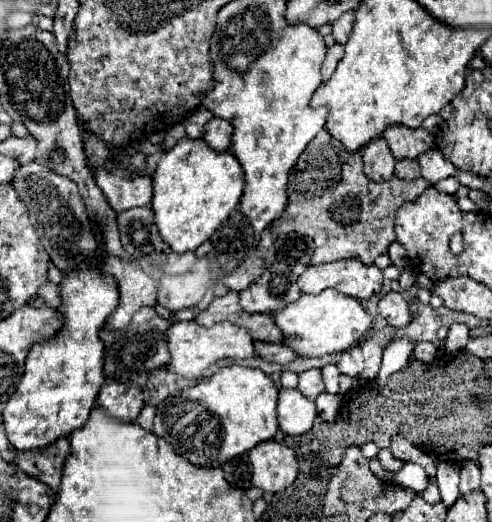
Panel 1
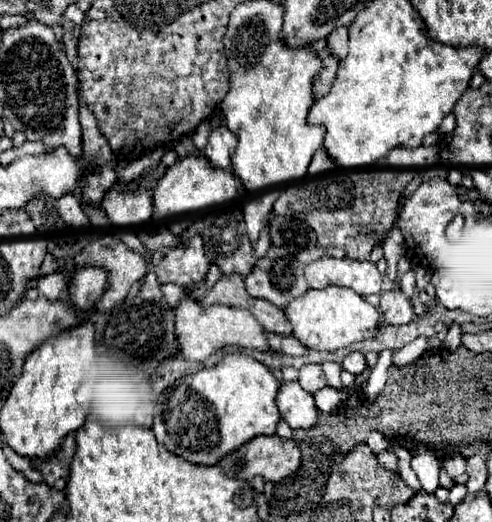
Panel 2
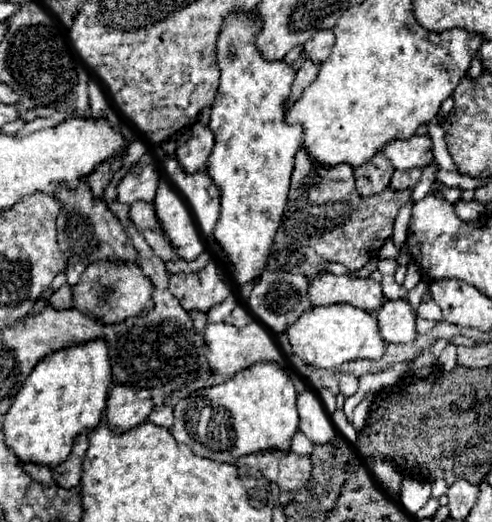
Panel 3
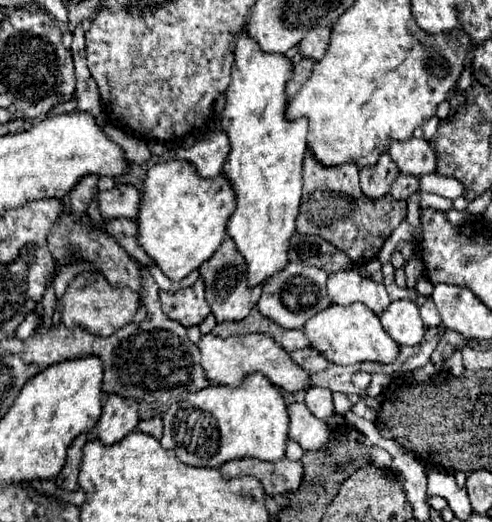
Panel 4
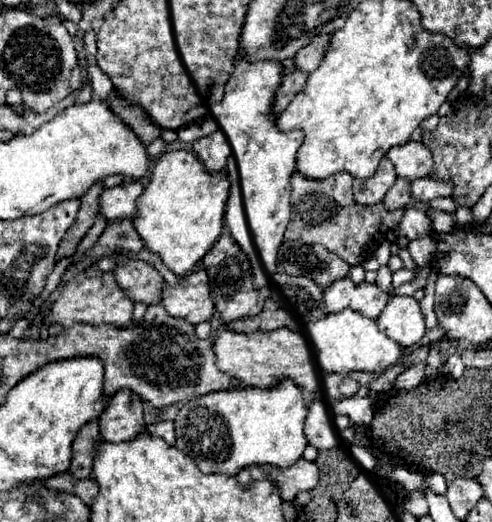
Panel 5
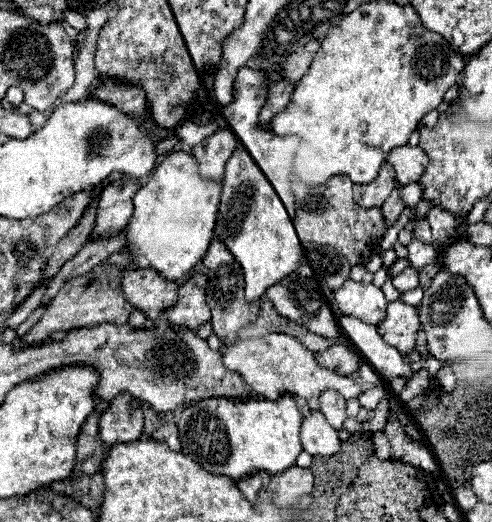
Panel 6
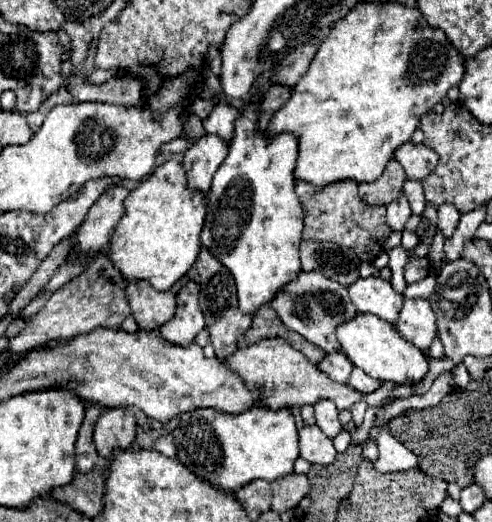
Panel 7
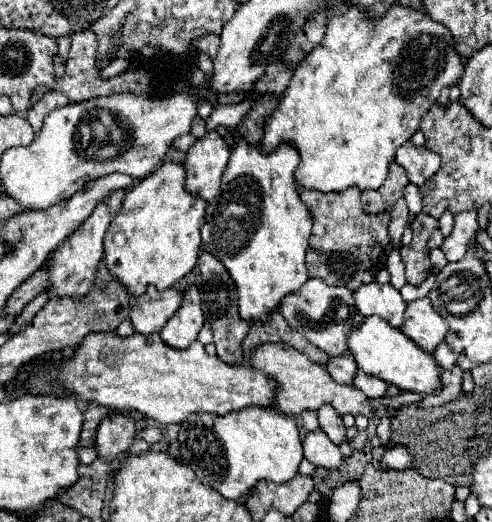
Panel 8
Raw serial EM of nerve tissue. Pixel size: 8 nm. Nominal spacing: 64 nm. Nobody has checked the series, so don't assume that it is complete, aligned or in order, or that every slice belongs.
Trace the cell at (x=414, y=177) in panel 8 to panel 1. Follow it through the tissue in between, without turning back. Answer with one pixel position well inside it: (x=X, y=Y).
(x=405, y=144)

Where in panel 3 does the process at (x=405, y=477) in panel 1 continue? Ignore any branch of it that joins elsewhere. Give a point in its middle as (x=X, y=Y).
(x=414, y=494)

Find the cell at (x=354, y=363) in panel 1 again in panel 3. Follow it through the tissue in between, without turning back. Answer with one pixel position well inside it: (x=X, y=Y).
(x=348, y=383)

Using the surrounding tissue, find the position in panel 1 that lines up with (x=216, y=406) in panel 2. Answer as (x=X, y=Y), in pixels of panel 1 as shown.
(x=219, y=418)

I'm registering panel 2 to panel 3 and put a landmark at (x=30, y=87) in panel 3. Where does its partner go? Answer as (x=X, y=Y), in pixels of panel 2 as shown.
(x=20, y=104)

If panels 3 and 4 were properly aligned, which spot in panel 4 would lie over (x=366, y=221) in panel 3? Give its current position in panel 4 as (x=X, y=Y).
(x=371, y=218)

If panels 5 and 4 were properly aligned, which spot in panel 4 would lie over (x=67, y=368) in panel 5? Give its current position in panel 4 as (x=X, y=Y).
(x=66, y=376)

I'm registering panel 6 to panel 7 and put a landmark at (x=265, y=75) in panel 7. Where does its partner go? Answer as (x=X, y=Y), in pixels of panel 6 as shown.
(x=258, y=79)

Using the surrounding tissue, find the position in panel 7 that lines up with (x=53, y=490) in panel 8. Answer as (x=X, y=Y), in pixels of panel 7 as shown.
(x=54, y=494)

